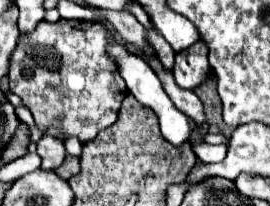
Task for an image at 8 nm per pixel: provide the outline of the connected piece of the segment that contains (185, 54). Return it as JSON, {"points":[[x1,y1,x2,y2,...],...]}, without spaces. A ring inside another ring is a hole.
{"points":[[199,40,191,48,175,54,175,66,171,72,181,88,199,88,211,76,211,66,207,62,207,46]]}

